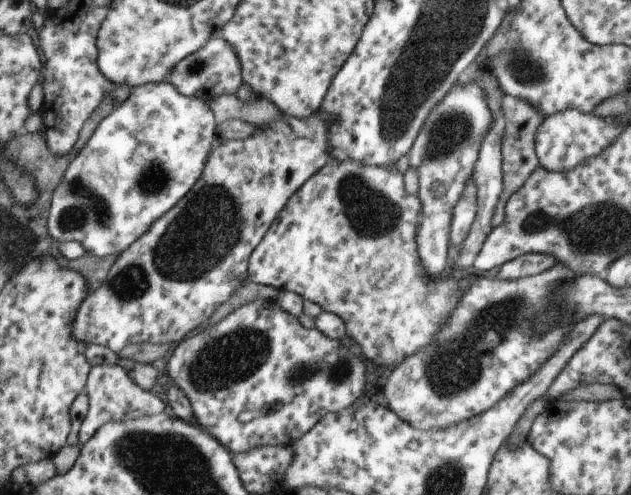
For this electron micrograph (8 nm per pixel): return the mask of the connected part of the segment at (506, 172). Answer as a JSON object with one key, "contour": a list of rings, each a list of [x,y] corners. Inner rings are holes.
{"contour":[[[504,95],[502,97],[501,111],[505,120],[505,131],[501,144],[503,191],[499,196],[495,206],[495,213],[491,220],[494,227],[503,223],[507,200],[526,182],[530,174],[539,167],[539,158],[535,151],[535,140],[538,127],[544,119],[531,104],[512,95]]]}

